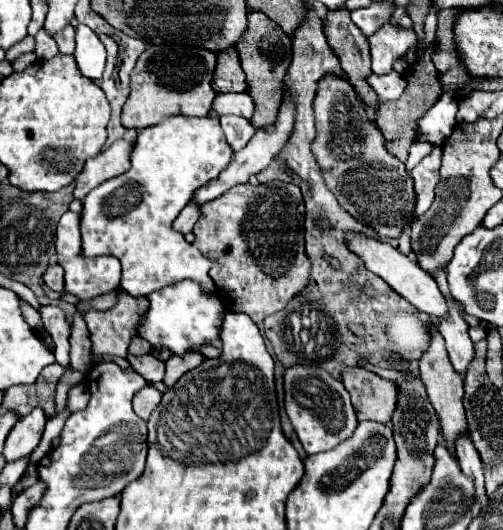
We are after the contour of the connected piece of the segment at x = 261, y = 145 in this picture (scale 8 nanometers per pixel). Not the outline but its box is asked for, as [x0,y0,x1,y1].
[193,90,295,204]

